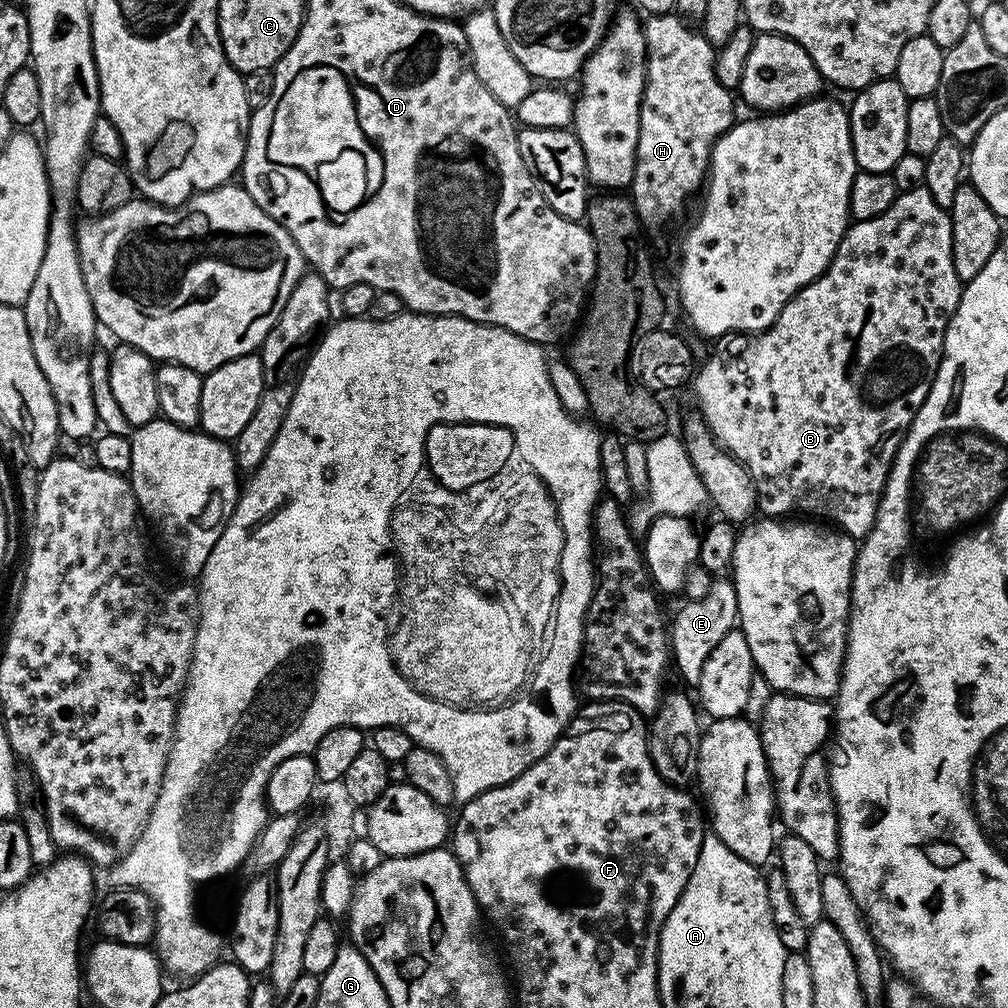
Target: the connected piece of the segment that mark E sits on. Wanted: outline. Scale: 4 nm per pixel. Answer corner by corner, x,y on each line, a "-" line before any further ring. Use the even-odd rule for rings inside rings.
713,579
710,594
697,600
685,599
684,605
676,612
676,617
670,620
670,660
680,671
680,676
692,686
699,685
702,678
702,666
706,666
706,658
714,654
718,642
726,638
738,624
738,594
731,579

